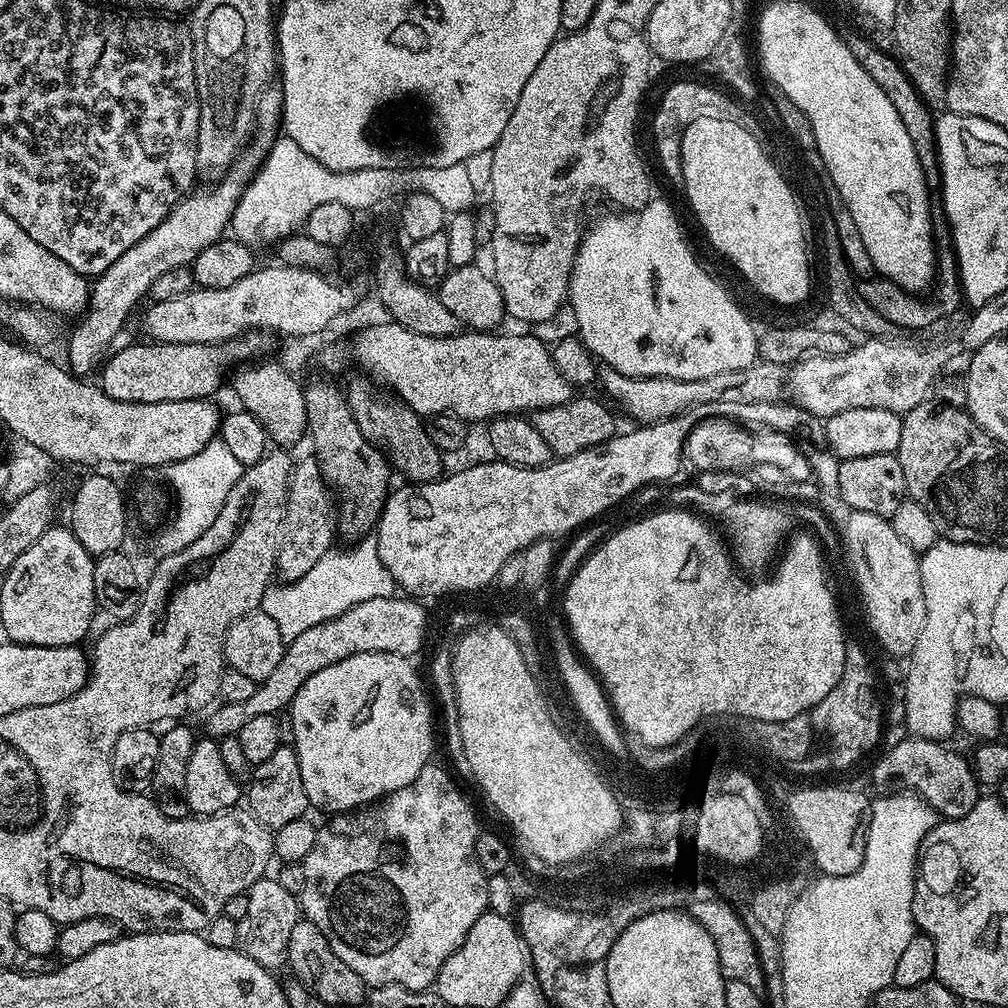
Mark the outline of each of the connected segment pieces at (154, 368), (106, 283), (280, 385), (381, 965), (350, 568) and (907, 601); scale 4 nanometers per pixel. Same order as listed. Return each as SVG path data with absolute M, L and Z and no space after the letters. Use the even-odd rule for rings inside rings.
M253 330L235 340L223 340L220 344L135 342L103 361L104 373L98 377L98 383L106 394L110 394L110 398L118 398L118 402L174 402L212 398L224 380L224 371L263 357L267 353L264 352L268 348L267 339L269 337L263 331Z
M276 86L265 88L260 96L252 138L248 142L248 147L236 157L231 168L215 182L209 183L212 184L209 188L197 187L189 192L173 206L161 224L154 226L154 230L150 230L150 234L142 238L142 242L130 246L130 250L126 250L126 254L122 254L122 258L118 258L114 266L110 266L101 276L91 281L88 307L79 319L80 325L73 330L72 337L68 340L66 364L77 377L87 377L89 375L87 372L96 362L98 364L101 361L110 338L129 323L128 315L135 310L136 303L140 299L145 299L149 295L156 278L168 270L191 265L199 252L206 250L206 246L210 246L225 235L244 187L255 176L256 169L264 163L264 157L268 155L281 131L283 118L283 91Z
M268 359L237 367L232 388L237 398L244 403L241 404L243 411L254 414L254 418L264 423L264 431L268 433L268 439L273 445L296 444L300 439L305 439L308 431L304 388L296 381L297 377L293 373L283 368L279 359Z
M429 762L402 790L394 790L388 796L381 796L362 808L353 808L351 812L337 812L331 817L329 824L320 824L316 829L314 846L306 854L303 865L306 870L306 886L302 886L298 903L302 909L303 919L309 920L330 942L330 950L354 970L368 986L382 984L397 984L410 990L423 992L431 989L436 983L438 970L442 970L442 962L454 954L466 942L466 934L470 934L470 926L478 922L483 912L488 911L488 876L482 870L478 858L474 854L474 842L480 836L482 825L476 821L476 812L472 804L460 793L458 785L452 781L452 776L444 768L439 768L436 762Z
M364 538L344 547L348 548L341 552L330 550L321 560L314 562L300 580L281 583L281 588L273 587L270 594L265 595L262 611L274 618L278 634L282 634L285 642L298 638L298 634L305 633L312 626L338 618L346 610L358 606L358 602L391 596L397 591L392 575L378 558L375 539Z
M819 484L821 494L818 504L823 513L830 516L836 529L839 547L844 548L864 599L864 612L876 640L892 656L907 657L922 634L926 622L926 594L922 594L920 556L902 538L898 538L891 519L878 514L866 514L866 510L854 510L845 506L838 484ZM834 504L840 508L836 513Z

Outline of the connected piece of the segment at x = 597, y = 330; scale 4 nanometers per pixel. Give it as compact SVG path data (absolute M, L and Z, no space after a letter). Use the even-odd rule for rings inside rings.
M656 198L649 199L648 205L645 208L638 208L635 210L620 210L615 213L617 216L604 216L592 229L585 231L580 238L580 248L576 251L576 260L572 264L572 277L568 283L568 298L567 303L572 304L572 312L576 315L576 328L575 331L578 333L581 340L584 341L584 345L590 349L592 355L597 357L601 365L618 370L622 374L627 376L653 376L654 378L678 378L679 380L693 380L694 378L711 378L714 374L726 374L726 370L742 370L746 366L756 363L758 359L758 353L756 351L756 341L758 339L758 328L752 325L752 320L739 308L738 305L732 301L732 296L703 268L702 265L696 261L696 256L692 253L692 248L688 245L688 240L684 237L684 232L680 229L680 220L676 217L676 212L667 204L664 200L656 200Z

